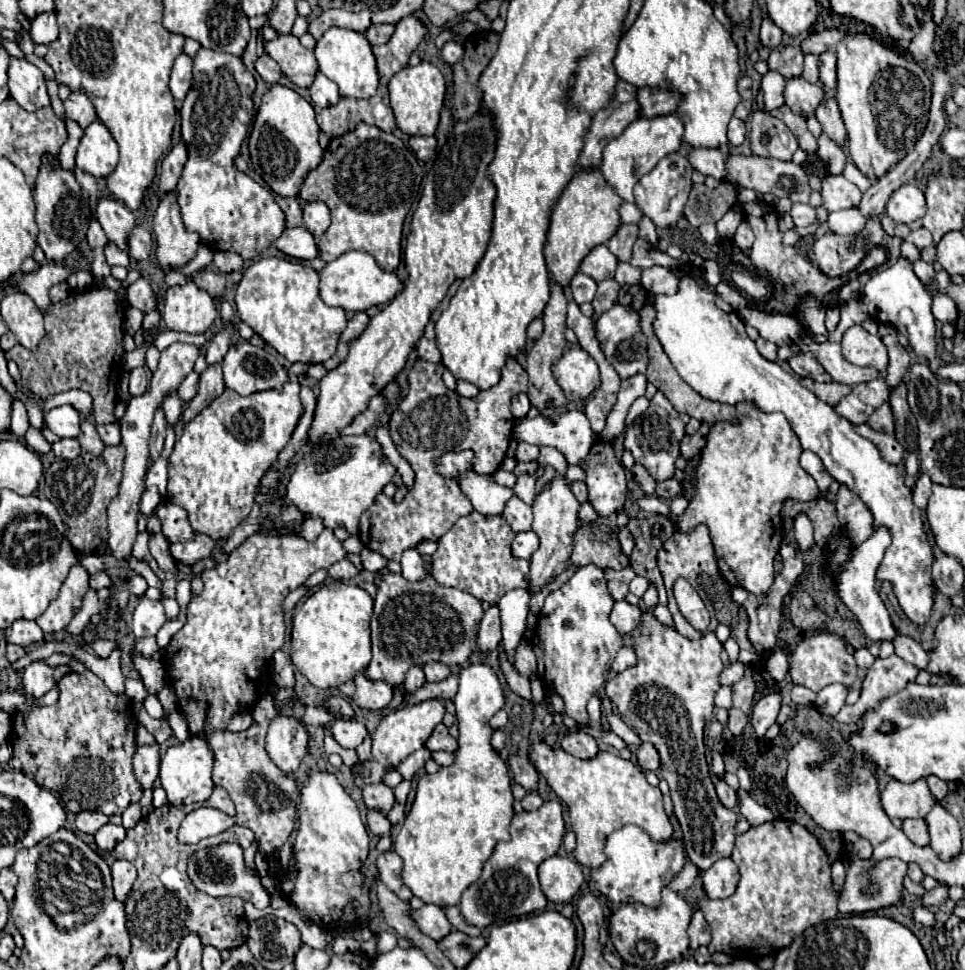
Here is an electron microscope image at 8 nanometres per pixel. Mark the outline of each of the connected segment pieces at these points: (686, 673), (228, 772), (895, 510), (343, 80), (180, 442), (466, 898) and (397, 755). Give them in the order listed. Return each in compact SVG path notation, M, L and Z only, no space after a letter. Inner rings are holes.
M643 611L639 625L631 633L633 639L633 651L637 655L637 665L617 673L613 679L607 681L605 691L611 703L617 707L619 717L643 739L653 741L655 749L661 755L661 771L663 779L669 783L671 799L675 805L675 817L679 821L679 827L683 831L683 843L687 857L699 867L709 869L717 859L731 857L731 851L735 847L735 823L737 817L733 811L725 809L715 793L715 787L709 777L709 767L705 761L705 745L703 745L703 727L705 721L714 718L715 693L719 691L719 675L725 669L719 653L723 645L717 641L715 633L703 633L699 639L687 639L681 633L675 631L675 627L661 625L651 613Z
M265 693L255 703L255 721L253 725L243 733L231 733L231 731L215 731L209 737L209 747L215 755L213 765L213 783L215 787L223 787L231 801L235 803L237 815L235 823L251 827L255 833L255 839L259 841L259 851L265 851L267 855L273 855L291 835L297 819L297 805L299 805L299 789L287 775L277 769L277 765L269 759L265 751L265 733L267 733L267 719L275 717L273 697Z
M681 277L677 293L673 295L653 295L651 307L655 309L655 335L685 383L711 401L729 405L753 401L765 413L779 409L797 433L801 447L817 453L831 477L839 483L845 483L867 503L875 517L875 527L885 525L891 529L893 543L885 551L885 557L877 569L877 577L891 581L905 615L913 623L925 625L935 593L931 581L931 535L925 531L921 509L915 507L911 491L903 483L905 465L885 463L877 447L869 439L857 435L853 425L837 415L831 405L817 399L781 365L767 361L747 337L737 311L713 291L703 291L697 287L691 277Z
M331 27L315 47L315 57L319 63L319 71L335 81L339 85L341 97L351 97L351 99L367 99L375 95L377 85L379 85L379 75L377 75L377 63L375 55L371 51L369 41L365 39L363 33L349 31L349 29L339 29Z
M287 381L279 391L259 391L247 397L241 397L231 389L225 389L223 395L219 395L183 429L181 437L175 441L175 447L169 455L167 499L189 513L189 521L197 533L205 533L213 541L223 541L243 519L247 519L255 503L255 487L259 479L277 461L279 451L289 443L299 423L299 391L299 381Z
M545 801L537 811L523 811L513 817L509 827L511 839L497 843L493 855L487 859L481 877L467 887L461 897L461 915L469 925L479 929L491 923L505 923L509 919L517 919L521 915L543 911L547 899L539 887L537 867L547 857L553 857L559 851L565 823L561 815L561 803Z
M429 699L429 701L417 703L417 705L403 705L395 711L391 711L389 715L385 715L381 719L381 723L377 725L377 729L373 731L373 735L371 735L371 739L373 739L373 749L371 749L373 759L371 761L359 761L365 775L353 773L355 785L359 789L363 789L367 783L381 783L387 769L397 767L405 757L409 757L413 751L423 747L423 743L429 739L435 725L441 723L443 715L445 715L445 707L443 707L443 701L439 701L439 699ZM373 761L377 765L373 765Z

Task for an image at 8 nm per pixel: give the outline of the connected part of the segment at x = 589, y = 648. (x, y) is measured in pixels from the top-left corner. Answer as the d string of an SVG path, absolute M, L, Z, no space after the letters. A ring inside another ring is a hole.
M585 565L579 567L579 571L557 591L551 591L545 599L545 605L539 613L541 623L537 625L535 637L533 637L533 649L539 657L539 661L543 661L543 681L549 689L553 689L555 693L559 693L565 701L565 715L575 719L577 723L585 723L589 725L593 731L605 733L603 723L601 721L591 721L591 717L587 715L587 701L597 693L597 689L601 685L605 685L609 669L611 669L611 661L615 659L617 651L621 649L621 635L617 633L617 629L611 625L609 621L609 613L613 609L613 597L607 591L607 583L603 577L603 569L595 567L595 565Z

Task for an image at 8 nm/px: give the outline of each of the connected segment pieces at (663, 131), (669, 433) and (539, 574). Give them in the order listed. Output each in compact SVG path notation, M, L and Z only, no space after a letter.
M671 113L671 115L659 115L655 119L637 119L635 123L631 123L617 139L613 139L611 143L607 143L605 151L603 151L603 163L601 163L601 171L607 179L607 183L615 189L617 195L621 195L625 201L633 203L633 187L635 183L647 173L651 171L659 159L663 159L669 153L675 153L681 145L683 137L683 123L681 119Z
M657 391L649 403L649 409L637 417L629 427L625 427L625 447L633 453L635 461L641 463L655 481L665 481L675 475L675 459L679 457L679 441L685 435L685 425L689 417L677 413L669 399Z
M553 477L551 485L547 491L541 491L533 503L533 531L539 535L541 545L535 551L535 555L529 561L529 573L527 573L527 591L533 595L541 591L541 587L549 585L557 575L561 575L567 567L567 559L573 549L573 535L577 531L577 511L579 511L579 501L571 493L567 477Z

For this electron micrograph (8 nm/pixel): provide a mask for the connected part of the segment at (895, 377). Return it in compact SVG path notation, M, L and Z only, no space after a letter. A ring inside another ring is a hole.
M885 335L882 337L882 341L885 343L889 357L885 383L889 385L889 389L893 389L893 387L897 387L903 381L903 377L905 377L905 373L909 369L909 355L899 345L899 341L897 341L895 335Z

